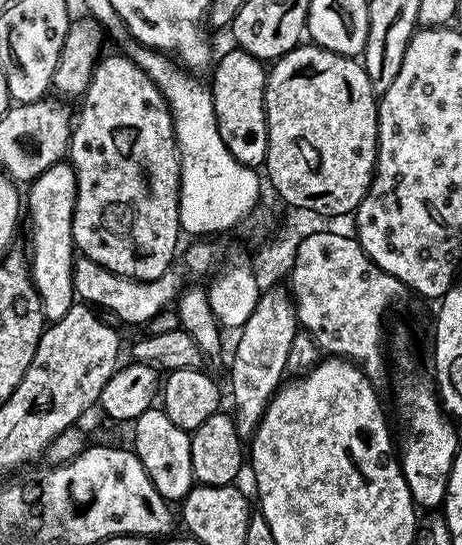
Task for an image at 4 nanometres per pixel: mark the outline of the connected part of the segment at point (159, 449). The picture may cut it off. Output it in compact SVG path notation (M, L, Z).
M151 405L138 419L133 420L134 443L132 450L140 457L152 485L164 496L167 501L181 501L196 485L192 473L192 445L191 432L180 429L166 416L161 406Z

